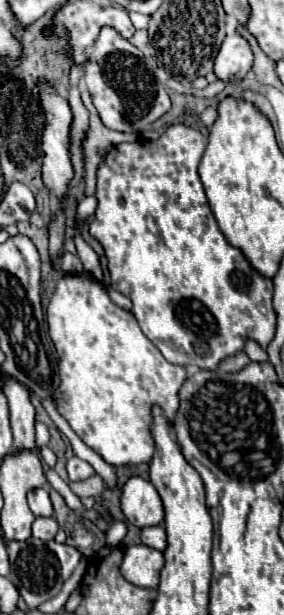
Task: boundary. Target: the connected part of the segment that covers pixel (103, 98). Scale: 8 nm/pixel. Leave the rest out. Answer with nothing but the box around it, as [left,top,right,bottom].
[83,26,171,132]

